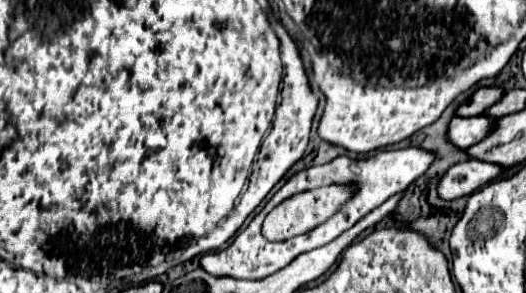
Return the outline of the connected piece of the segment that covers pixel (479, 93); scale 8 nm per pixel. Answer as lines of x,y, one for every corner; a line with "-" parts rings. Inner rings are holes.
497,86
479,88
479,90
475,90
471,94
471,98
467,98
457,108
457,116
481,116
487,108
491,108
493,104
497,104
503,94
505,94
505,90
503,88
497,88

